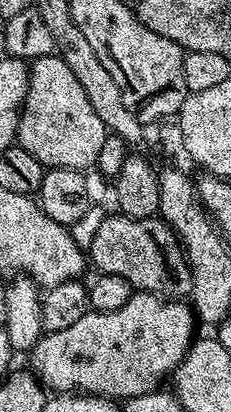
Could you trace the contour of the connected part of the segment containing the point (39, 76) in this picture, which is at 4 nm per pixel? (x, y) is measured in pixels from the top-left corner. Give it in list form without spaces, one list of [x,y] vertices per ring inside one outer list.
[[[57,54],[33,61],[29,70],[28,94],[18,114],[17,147],[28,150],[28,154],[32,154],[32,158],[36,158],[46,168],[71,168],[77,172],[93,169],[100,158],[100,146],[104,146],[104,138],[108,133],[96,110],[92,110],[92,102],[88,102],[84,86],[80,86],[76,74],[68,70],[68,62],[64,62]]]

